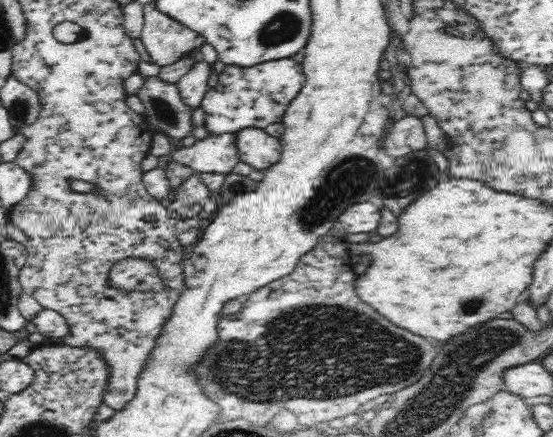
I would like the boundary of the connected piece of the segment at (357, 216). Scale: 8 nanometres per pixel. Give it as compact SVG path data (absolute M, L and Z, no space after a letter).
M366 201L346 207L338 217L340 224L347 234L370 233L381 223L381 209Z

